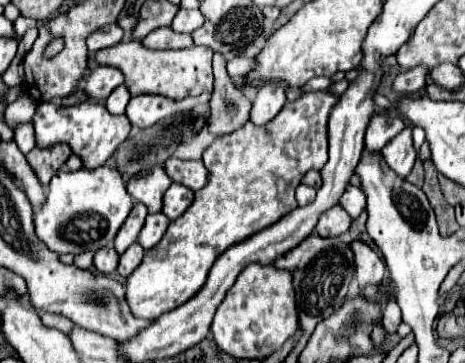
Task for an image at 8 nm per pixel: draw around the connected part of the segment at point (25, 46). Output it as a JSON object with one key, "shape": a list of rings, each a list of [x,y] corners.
{"shape":[[[32,28],[29,29],[21,38],[16,56],[20,57],[21,59],[31,50],[36,38],[38,36],[38,29]]]}

